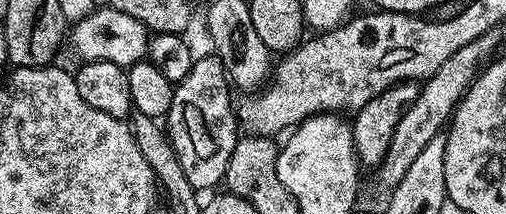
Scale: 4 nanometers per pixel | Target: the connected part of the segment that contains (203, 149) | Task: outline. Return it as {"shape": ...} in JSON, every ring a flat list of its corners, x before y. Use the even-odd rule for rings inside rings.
{"shape":[[214,53,203,55,200,59,198,56,186,77,174,84,174,89,173,105,169,105,169,113,165,117,165,130,177,161,181,161,185,177,189,177,189,185,196,189,215,187,218,183,220,186,227,173,229,157,233,157,233,149,241,138,233,99,231,103,233,87,227,70]]}

